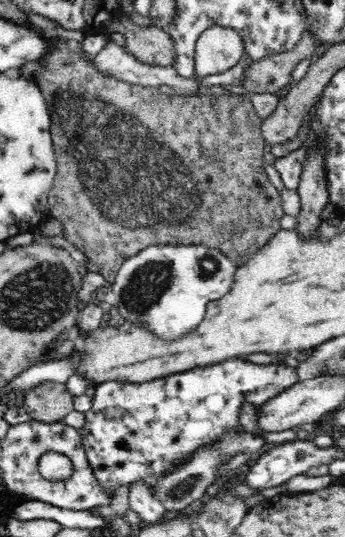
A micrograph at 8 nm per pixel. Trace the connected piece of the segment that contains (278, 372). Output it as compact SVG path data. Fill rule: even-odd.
M239 358L205 367L193 367L141 384L119 381L97 384L93 404L84 412L85 424L79 430L88 468L108 500L113 500L119 488L133 486L135 482L142 482L152 493L157 492L155 486L161 482L161 478L178 472L179 468L183 468L191 460L191 454L223 442L225 434L242 430L241 412L245 404L251 404L258 414L259 408L299 381L301 377L295 367L277 362L256 364Z

